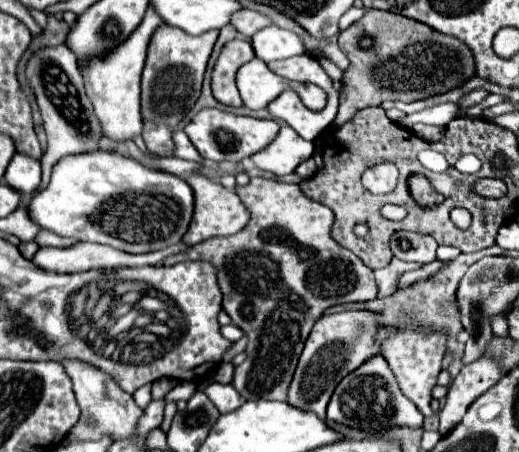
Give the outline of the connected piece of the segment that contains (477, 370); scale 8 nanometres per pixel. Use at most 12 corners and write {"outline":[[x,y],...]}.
{"outline":[[492,355],[464,365],[439,411],[439,432],[450,433],[468,405],[500,381]]}

